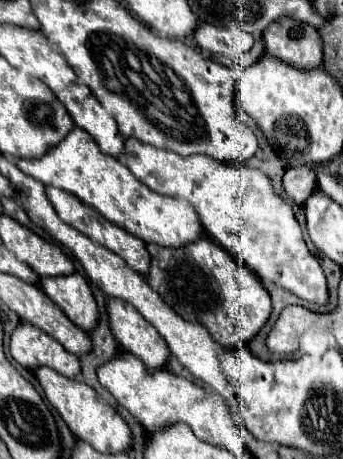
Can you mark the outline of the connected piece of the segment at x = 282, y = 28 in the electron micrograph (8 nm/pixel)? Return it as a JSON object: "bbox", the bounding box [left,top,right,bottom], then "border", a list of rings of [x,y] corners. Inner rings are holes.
{"bbox":[264,17,322,69],"border":[[[280,17],[264,31],[266,51],[282,61],[300,67],[312,69],[322,65],[322,45],[318,31],[302,21]]]}

